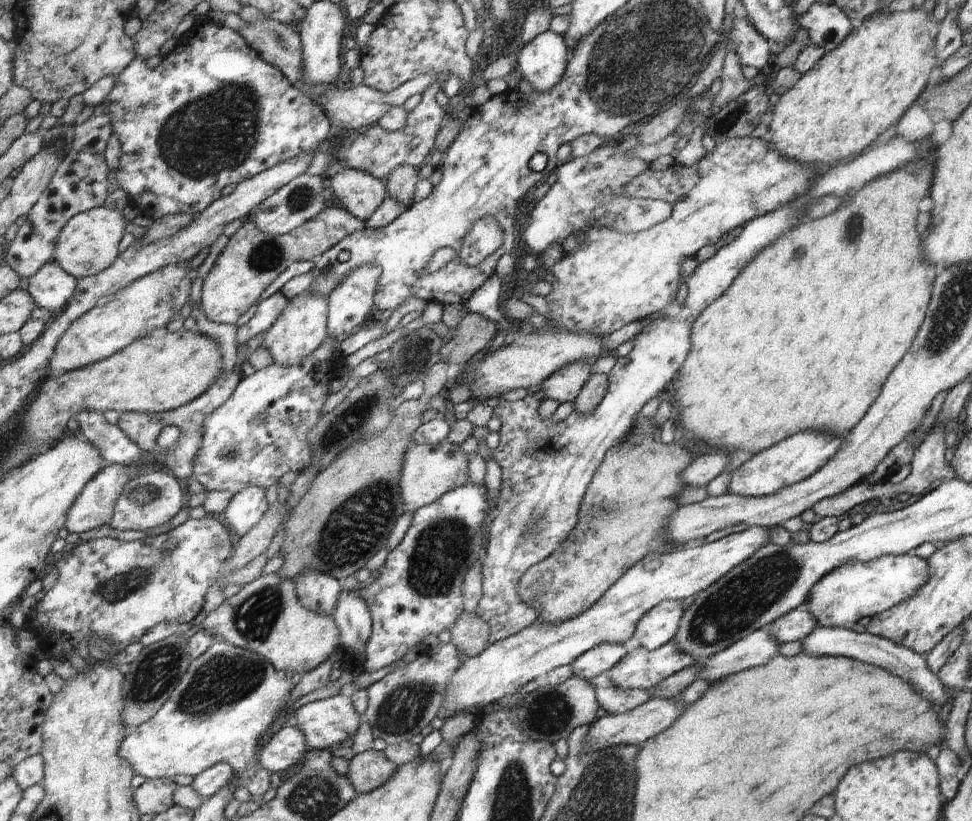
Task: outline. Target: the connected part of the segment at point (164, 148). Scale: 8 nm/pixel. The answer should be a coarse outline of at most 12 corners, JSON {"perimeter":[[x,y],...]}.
{"perimeter":[[199,21],[102,102],[116,182],[202,213],[333,128],[236,30]]}

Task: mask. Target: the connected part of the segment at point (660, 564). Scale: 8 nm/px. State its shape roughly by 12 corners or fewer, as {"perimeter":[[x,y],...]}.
{"perimeter":[[751,526],[653,553],[583,614],[464,658],[439,715],[477,715],[603,643],[634,638],[768,542]]}

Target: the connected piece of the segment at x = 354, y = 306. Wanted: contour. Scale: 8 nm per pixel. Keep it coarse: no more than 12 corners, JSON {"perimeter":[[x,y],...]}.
{"perimeter":[[355,267],[331,291],[329,336],[355,333],[375,307],[383,269]]}

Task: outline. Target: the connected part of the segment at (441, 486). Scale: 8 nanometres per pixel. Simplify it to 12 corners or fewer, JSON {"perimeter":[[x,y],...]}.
{"perimeter":[[413,442],[401,484],[414,513],[469,482],[460,444]]}

